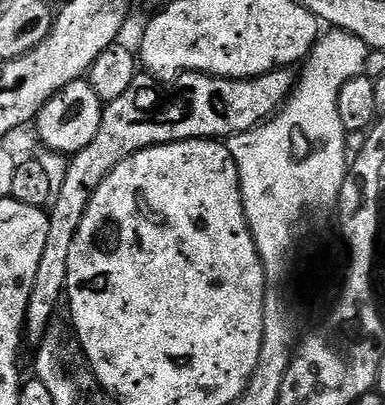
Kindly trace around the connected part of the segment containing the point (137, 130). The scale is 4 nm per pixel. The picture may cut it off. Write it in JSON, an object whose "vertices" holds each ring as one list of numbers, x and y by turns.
{"vertices":[[289,67,248,80,231,80,207,76,205,72,182,72,177,82,163,82,157,76,139,74,134,77,132,86,120,94,120,98,109,101,102,109,100,130,96,130,96,138,84,146,84,150,73,153,69,157,68,174,64,174,64,182,56,193,48,208,50,225,48,226,48,242,44,246,44,254,40,258,40,267,36,269,36,286,32,286,32,298,28,302,25,335,41,341,51,327,50,322,58,312,58,299,63,299,68,282,68,254,72,250,72,241,76,239,76,230,80,230,80,222,84,222,84,214,88,210,91,198,96,194,100,182,120,162,124,162,132,154,145,148,155,148,161,144,175,144,181,140,212,140,238,136,241,132,251,132,253,128,266,123,281,109,291,97,296,87,296,76]]}

